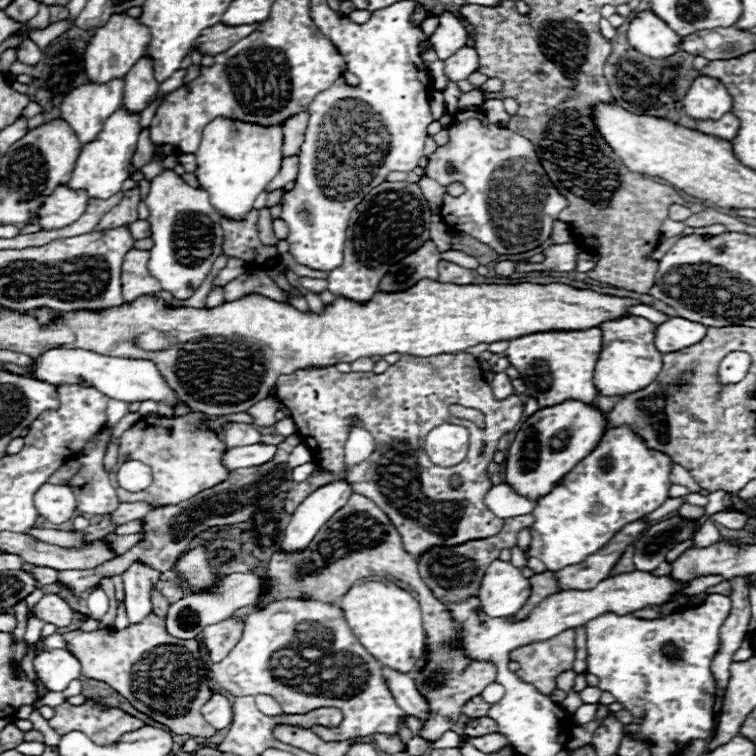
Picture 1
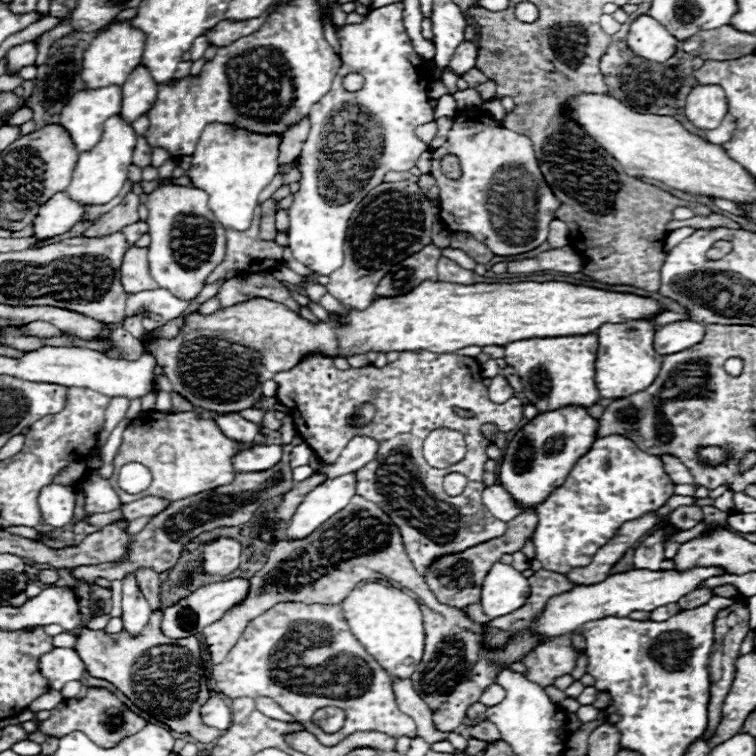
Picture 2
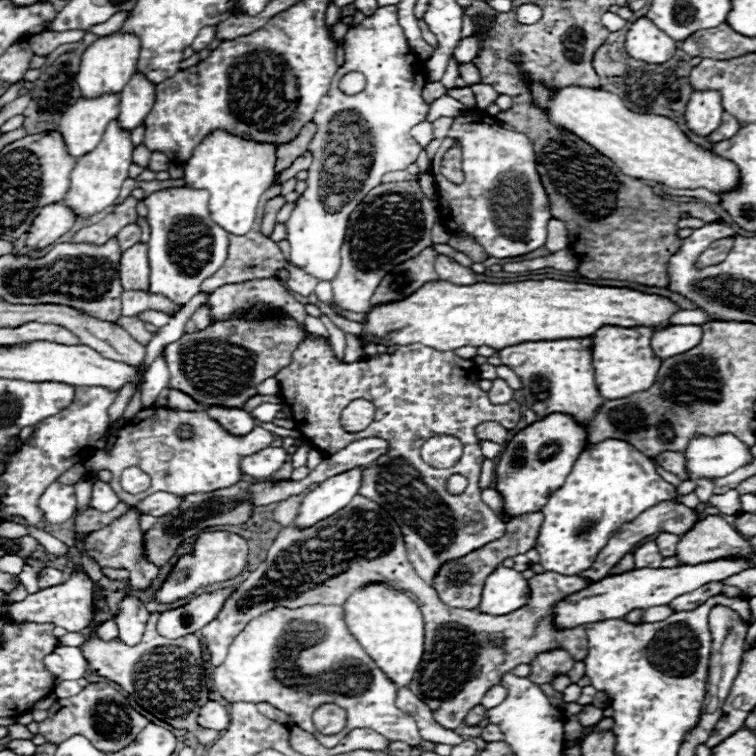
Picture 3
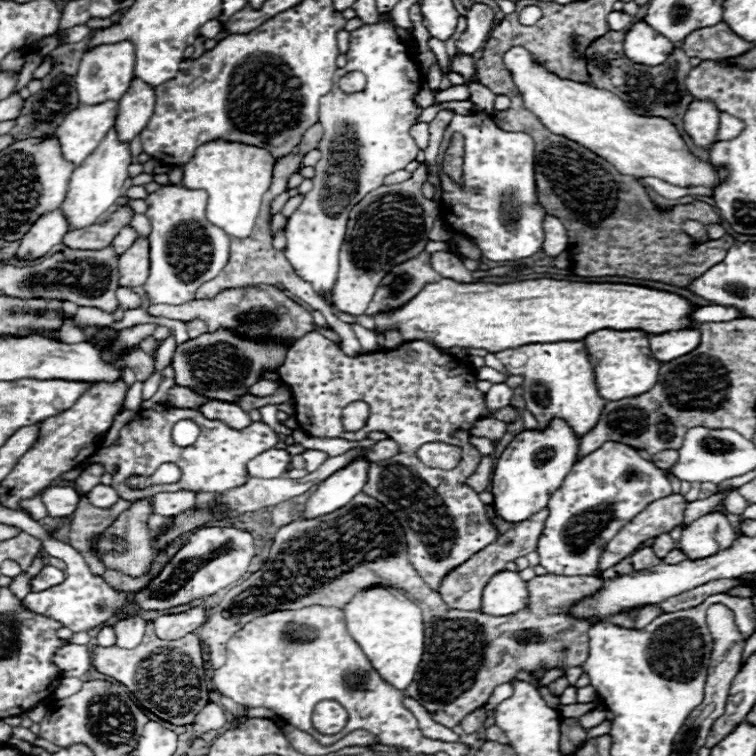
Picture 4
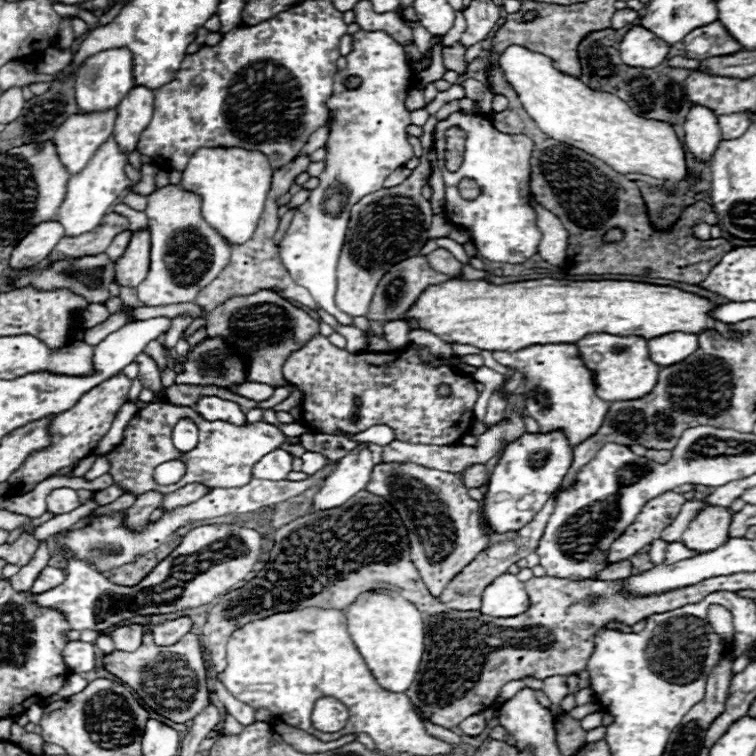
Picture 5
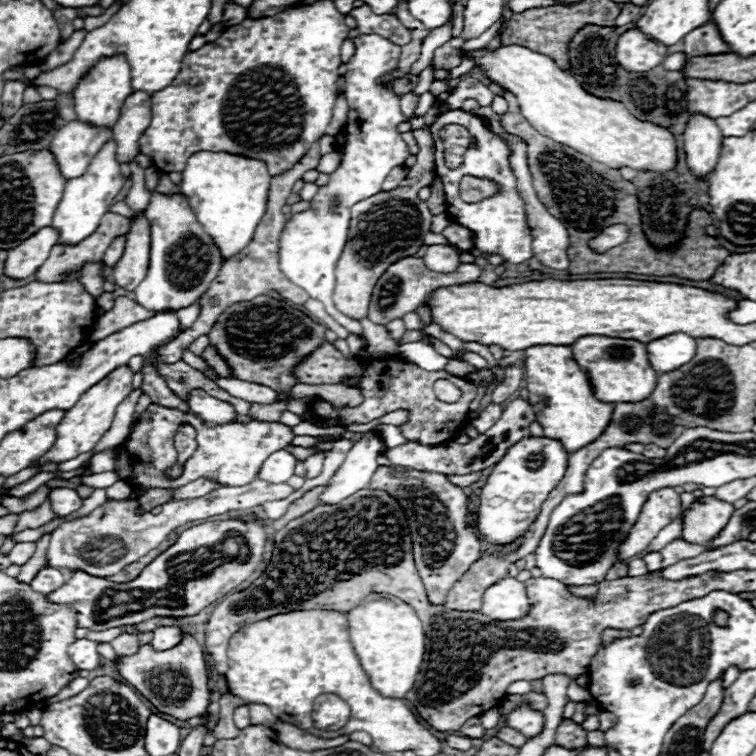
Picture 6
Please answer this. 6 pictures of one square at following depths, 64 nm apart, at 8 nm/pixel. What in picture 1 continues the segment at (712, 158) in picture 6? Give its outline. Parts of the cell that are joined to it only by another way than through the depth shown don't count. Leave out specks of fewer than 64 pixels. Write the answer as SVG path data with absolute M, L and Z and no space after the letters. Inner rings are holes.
M698 76L684 96L684 112L694 120L718 120L732 108L732 98L718 80Z

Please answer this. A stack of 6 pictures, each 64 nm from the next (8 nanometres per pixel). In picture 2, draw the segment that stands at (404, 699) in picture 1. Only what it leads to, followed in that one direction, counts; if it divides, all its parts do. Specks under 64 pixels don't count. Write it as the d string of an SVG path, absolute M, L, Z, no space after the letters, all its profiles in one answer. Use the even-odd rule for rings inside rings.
M394 678L394 696L396 696L398 708L404 714L408 714L410 718L414 718L416 728L418 728L418 736L424 738L428 744L448 740L450 744L454 744L456 750L464 750L466 748L468 738L464 738L464 736L460 736L456 732L440 732L440 730L436 730L436 726L432 722L432 710L416 694L416 690L412 688L412 680L396 680Z

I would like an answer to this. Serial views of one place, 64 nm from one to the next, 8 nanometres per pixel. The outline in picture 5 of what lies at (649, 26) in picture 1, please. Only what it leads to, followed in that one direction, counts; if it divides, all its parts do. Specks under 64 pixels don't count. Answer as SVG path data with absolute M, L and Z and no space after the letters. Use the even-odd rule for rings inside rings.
M630 28L620 42L620 60L634 68L656 68L668 56L670 46L646 28Z

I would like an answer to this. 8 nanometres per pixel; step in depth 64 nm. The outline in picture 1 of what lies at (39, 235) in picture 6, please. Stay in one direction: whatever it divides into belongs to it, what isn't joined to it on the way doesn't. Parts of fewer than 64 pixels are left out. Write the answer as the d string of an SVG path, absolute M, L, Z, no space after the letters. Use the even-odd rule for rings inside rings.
M58 186L38 212L36 224L40 230L58 230L74 224L86 210L86 192L74 192L68 186Z

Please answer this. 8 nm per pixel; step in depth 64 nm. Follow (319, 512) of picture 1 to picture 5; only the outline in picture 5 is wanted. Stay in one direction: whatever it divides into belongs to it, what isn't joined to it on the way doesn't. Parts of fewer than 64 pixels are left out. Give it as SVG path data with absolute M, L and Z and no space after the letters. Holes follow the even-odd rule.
M358 444L320 484L320 492L314 496L314 510L336 508L364 490L374 466L376 464L372 462L372 452L368 450L368 444Z

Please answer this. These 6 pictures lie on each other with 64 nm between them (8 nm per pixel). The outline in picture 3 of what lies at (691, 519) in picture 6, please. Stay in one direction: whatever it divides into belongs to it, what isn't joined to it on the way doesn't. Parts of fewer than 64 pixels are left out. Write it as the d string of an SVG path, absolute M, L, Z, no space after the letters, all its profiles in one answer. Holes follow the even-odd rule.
M722 516L700 518L676 546L680 564L710 562L738 552L750 552L748 542Z

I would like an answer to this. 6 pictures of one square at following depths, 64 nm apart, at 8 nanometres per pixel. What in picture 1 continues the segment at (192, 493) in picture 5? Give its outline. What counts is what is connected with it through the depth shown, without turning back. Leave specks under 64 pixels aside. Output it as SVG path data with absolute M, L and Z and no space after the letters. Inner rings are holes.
M120 504L112 514L110 520L116 524L124 524L136 518L144 518L150 510L154 510L150 504Z

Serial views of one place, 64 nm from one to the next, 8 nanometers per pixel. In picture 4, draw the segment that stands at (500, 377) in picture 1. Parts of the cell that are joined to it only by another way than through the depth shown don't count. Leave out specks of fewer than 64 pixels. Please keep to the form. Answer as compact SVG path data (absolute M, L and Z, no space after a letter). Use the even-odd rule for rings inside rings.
M492 384L492 388L486 392L488 410L506 408L510 404L510 398L512 398L512 388L508 388L506 384Z

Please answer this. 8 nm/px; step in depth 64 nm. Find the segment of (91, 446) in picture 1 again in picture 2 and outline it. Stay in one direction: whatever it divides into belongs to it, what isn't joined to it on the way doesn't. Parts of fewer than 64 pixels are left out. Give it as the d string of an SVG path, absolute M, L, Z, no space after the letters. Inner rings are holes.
M86 470L78 484L86 492L86 512L110 512L120 506L118 494L96 470Z

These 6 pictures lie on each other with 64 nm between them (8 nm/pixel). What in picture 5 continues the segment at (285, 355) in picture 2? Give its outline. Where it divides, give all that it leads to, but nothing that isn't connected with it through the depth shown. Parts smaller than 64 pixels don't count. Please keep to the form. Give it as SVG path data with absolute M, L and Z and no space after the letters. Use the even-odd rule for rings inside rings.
M450 280L444 284L436 284L426 288L406 318L416 318L422 330L428 330L442 338L444 342L458 342L470 344L480 350L504 350L516 352L520 348L528 348L532 344L576 344L586 334L616 334L616 336L640 336L644 340L652 340L670 332L688 332L700 334L704 330L720 332L724 338L732 338L732 330L726 322L720 322L710 316L710 312L718 304L692 294L684 292L674 286L656 286L644 282L630 282L630 280L526 280L526 282L512 282L504 286L494 286L484 280ZM206 338L202 344L198 344L196 348L190 348L190 356L188 360L182 360L184 362L184 372L176 376L176 384L216 384L216 386L222 386L222 388L228 388L230 384L240 384L240 382L246 382L246 374L244 374L244 364L242 360L232 354L224 342L220 338Z

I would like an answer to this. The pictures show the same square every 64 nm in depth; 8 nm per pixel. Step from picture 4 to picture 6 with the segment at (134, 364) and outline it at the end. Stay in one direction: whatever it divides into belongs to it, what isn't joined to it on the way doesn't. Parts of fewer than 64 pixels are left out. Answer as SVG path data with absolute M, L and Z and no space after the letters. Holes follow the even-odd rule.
M146 358L144 384L142 384L142 388L144 388L144 392L150 396L152 404L160 404L160 406L164 406L164 408L176 408L176 410L180 410L180 412L190 412L188 402L180 400L180 398L168 388L166 380L164 380L160 374L156 374L156 370L154 370L154 366L148 362L148 358Z

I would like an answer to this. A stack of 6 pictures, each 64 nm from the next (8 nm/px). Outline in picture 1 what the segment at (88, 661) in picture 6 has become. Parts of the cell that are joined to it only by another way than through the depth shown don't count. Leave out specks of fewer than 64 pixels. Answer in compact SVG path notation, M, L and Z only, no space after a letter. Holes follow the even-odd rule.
M66 648L42 652L34 658L34 672L52 692L62 692L72 680L80 678L80 660Z

